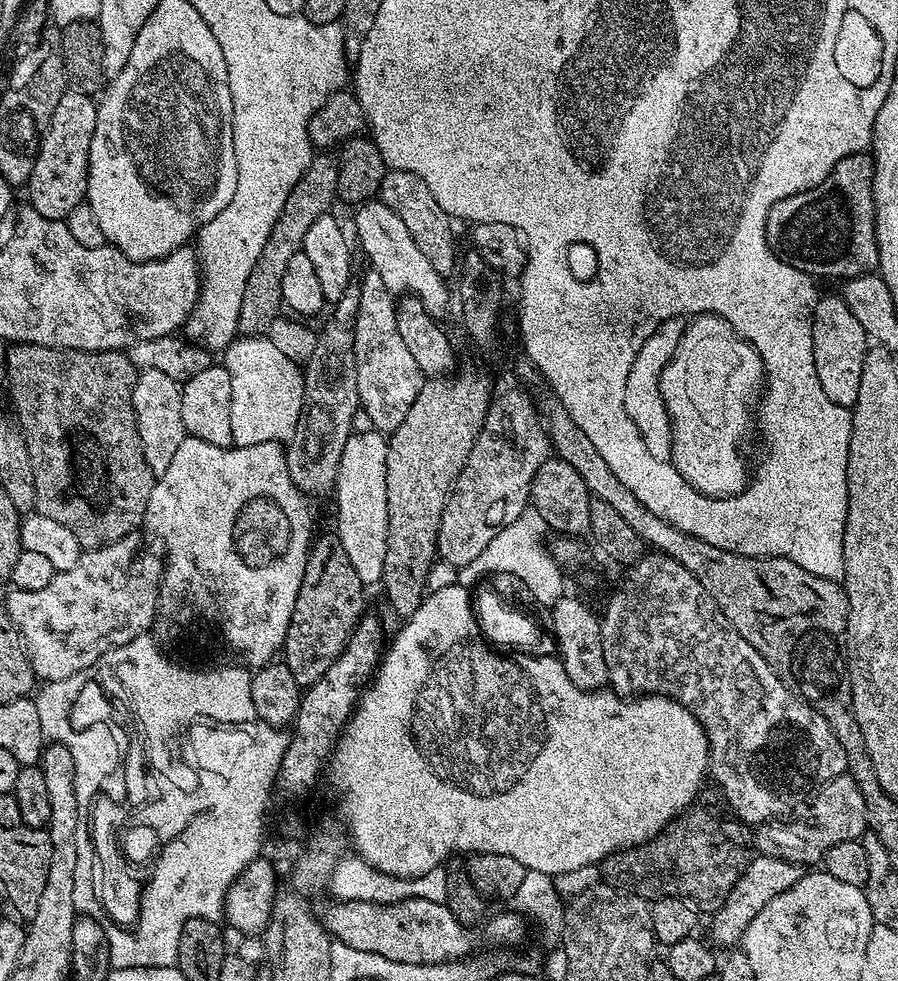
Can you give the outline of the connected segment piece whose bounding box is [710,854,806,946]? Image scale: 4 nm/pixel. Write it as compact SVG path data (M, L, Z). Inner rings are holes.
M753 855L748 861L746 870L738 878L738 882L734 882L734 890L726 894L726 902L722 902L722 906L711 913L711 943L716 946L719 944L739 945L743 941L750 922L754 922L754 918L758 918L758 914L762 914L762 910L766 910L766 906L770 906L770 902L778 898L778 894L794 886L794 882L801 880L805 874L805 869L801 865L786 862L786 858Z

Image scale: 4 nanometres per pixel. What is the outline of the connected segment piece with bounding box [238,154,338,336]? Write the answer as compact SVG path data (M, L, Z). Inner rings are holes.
M332 154L313 155L306 166L302 178L294 182L294 190L286 198L286 206L282 206L282 214L278 214L278 222L274 222L274 230L270 230L270 238L266 238L266 246L262 246L262 254L258 254L258 262L254 262L254 270L250 270L250 278L246 278L246 290L242 290L242 310L238 310L238 329L246 336L259 336L267 333L268 327L282 312L282 277L290 258L303 249L305 234L316 218L322 216L332 207L332 199L337 199L336 183L338 170L336 156Z

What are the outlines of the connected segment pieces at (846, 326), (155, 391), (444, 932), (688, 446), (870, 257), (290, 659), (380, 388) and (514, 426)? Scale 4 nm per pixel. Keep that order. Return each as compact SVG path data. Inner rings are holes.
M838 294L821 295L812 311L812 341L814 342L814 370L822 382L822 394L849 410L858 402L858 386L862 382L862 366L870 347L868 335L854 318L850 306Z
M146 369L137 373L132 386L136 425L141 439L146 464L153 477L158 478L170 466L174 452L187 439L187 432L182 423L181 385L161 370Z
M406 898L393 904L336 900L322 911L324 928L339 943L356 950L378 954L394 963L438 964L471 957L472 932L469 925L450 914L447 903L430 898Z
M700 320L686 333L676 359L664 374L664 396L676 428L676 438L668 448L672 465L700 493L727 499L747 485L748 469L741 448L750 428L750 404L763 382L760 356L728 320Z
M863 151L842 158L818 186L802 190L790 198L782 198L782 202L774 202L774 206L770 206L770 214L766 214L766 238L775 256L816 278L840 276L845 281L855 276L865 276L867 272L876 272L876 215L871 155Z
M317 535L308 550L298 602L294 602L294 614L282 649L282 662L290 674L294 674L294 682L302 686L318 682L318 678L330 670L338 654L344 652L354 626L365 615L364 592L366 585L358 578L358 570L350 566L339 536Z
M371 270L365 271L364 281L359 281L361 298L358 299L358 314L357 321L354 322L354 354L357 360L357 380L358 380L358 394L360 395L360 408L363 415L368 415L368 420L373 424L375 431L380 434L391 434L395 428L402 426L402 422L406 418L406 410L410 410L410 406L414 406L414 398L418 398L418 390L422 383L422 373L418 362L414 362L413 356L410 355L410 349L402 342L402 337L398 335L398 318L396 317L396 300L394 294L390 290L386 290L386 282L382 282L382 278Z
M520 396L493 399L470 458L466 458L466 466L452 483L452 492L442 510L436 539L439 559L453 564L456 570L474 561L500 530L529 507L532 479L538 474L538 466L548 459L548 429L541 413L528 412L528 404Z

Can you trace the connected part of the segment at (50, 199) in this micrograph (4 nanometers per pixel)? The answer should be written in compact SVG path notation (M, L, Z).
M65 90L54 106L48 128L40 137L40 149L26 185L27 203L42 218L67 221L74 206L85 203L88 195L90 138L94 138L97 101L87 92Z

